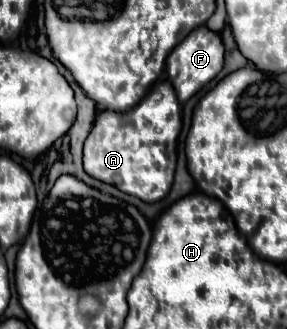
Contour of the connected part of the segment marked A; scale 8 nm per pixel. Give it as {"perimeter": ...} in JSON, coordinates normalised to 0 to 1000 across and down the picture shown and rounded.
{"perimeter":[[[551,249],[530,280],[446,340],[348,340],[293,438],[293,517],[502,614],[571,602],[613,517],[613,426],[627,407],[627,316],[592,249]]]}

